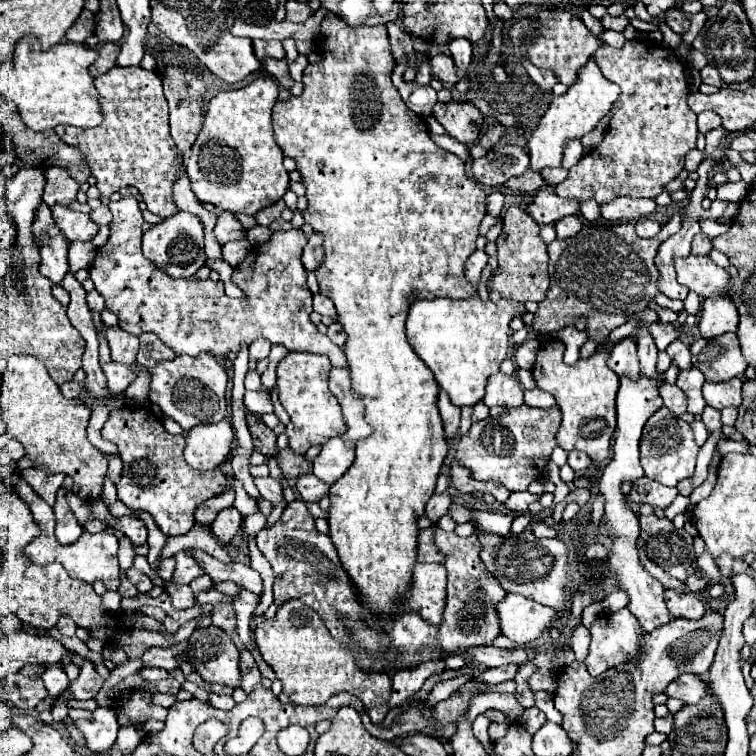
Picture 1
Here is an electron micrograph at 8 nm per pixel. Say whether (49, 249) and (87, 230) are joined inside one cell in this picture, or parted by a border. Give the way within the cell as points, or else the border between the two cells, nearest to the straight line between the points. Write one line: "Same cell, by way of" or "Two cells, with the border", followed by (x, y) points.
Two cells, with the border (50, 207), (56, 224), (71, 243)

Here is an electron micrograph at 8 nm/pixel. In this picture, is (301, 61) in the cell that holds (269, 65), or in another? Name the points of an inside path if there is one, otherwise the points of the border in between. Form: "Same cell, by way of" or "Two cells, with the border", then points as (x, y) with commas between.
Two cells, with the border (288, 62), (289, 75), (291, 76), (291, 79), (293, 81)

